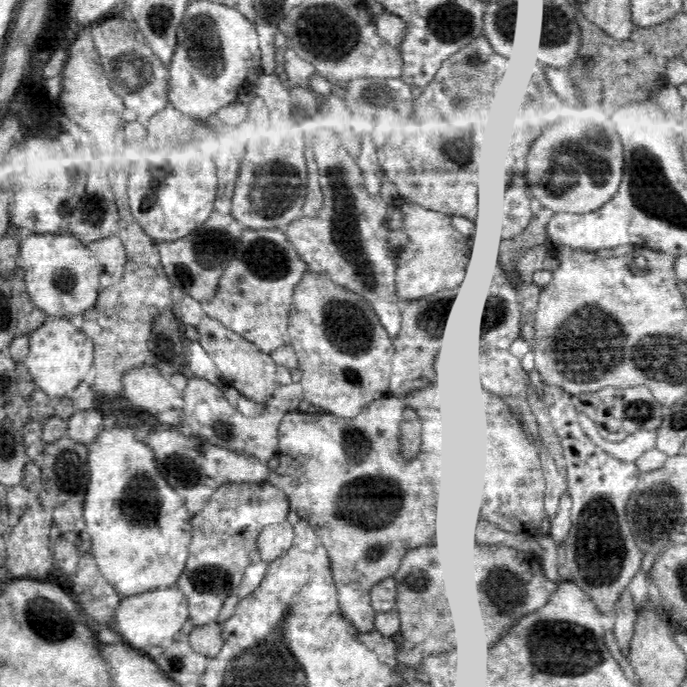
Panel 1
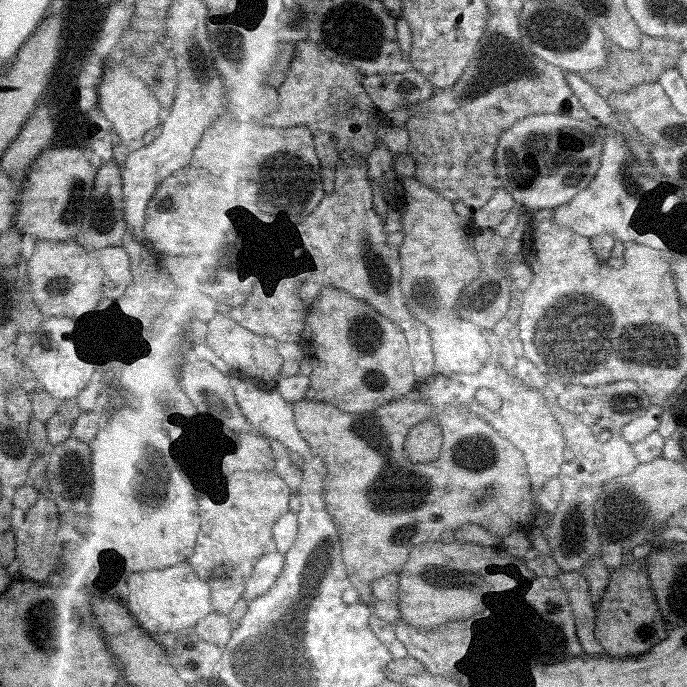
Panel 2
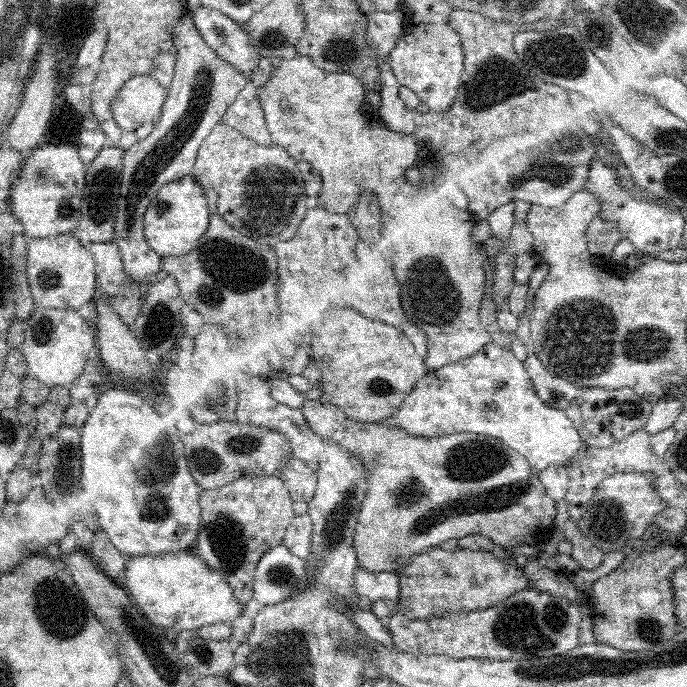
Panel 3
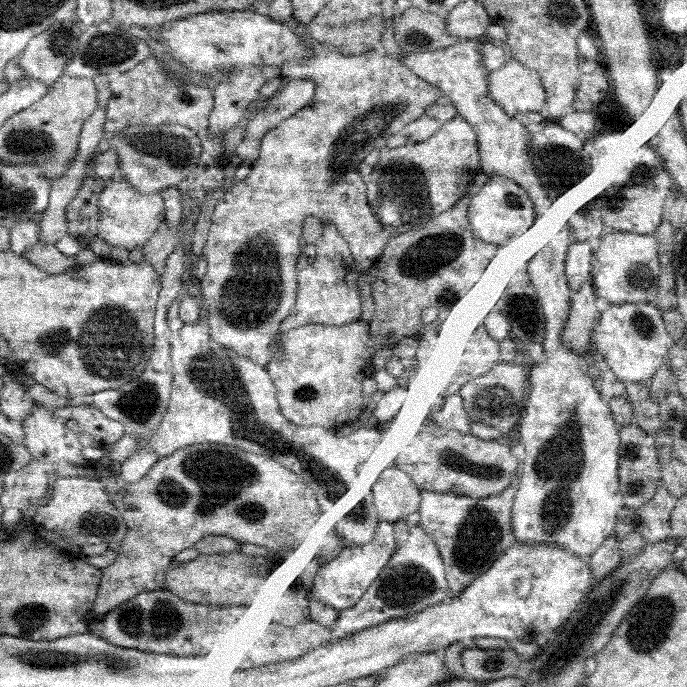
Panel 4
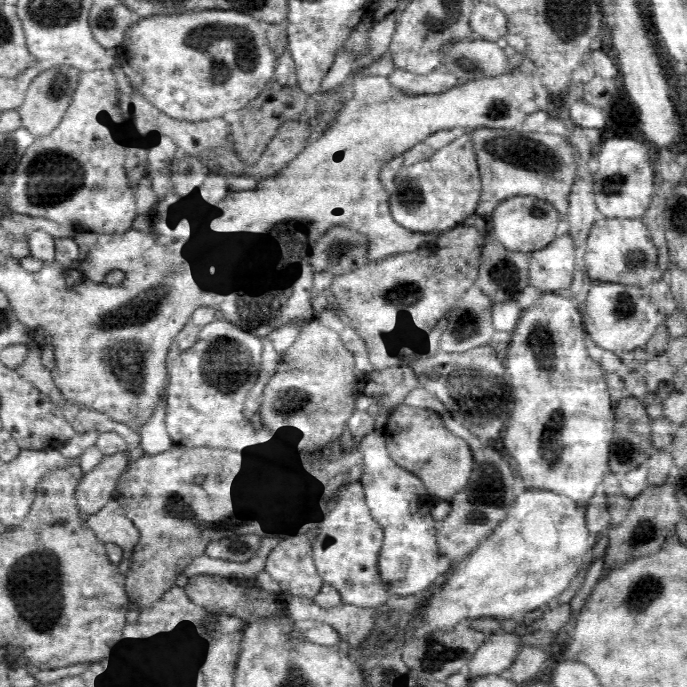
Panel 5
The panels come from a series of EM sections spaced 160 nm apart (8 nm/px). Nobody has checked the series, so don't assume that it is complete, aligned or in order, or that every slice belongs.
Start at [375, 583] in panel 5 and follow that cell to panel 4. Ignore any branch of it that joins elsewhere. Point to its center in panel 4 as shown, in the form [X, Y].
[341, 583]

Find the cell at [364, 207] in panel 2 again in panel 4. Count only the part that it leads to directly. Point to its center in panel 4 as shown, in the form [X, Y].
[328, 296]

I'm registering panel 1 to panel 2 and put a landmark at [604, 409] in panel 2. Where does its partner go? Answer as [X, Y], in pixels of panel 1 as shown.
[614, 417]

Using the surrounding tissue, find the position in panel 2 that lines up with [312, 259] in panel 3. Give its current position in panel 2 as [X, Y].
[322, 245]

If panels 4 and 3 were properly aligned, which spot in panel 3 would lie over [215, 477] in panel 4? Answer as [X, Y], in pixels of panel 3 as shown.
[477, 474]

